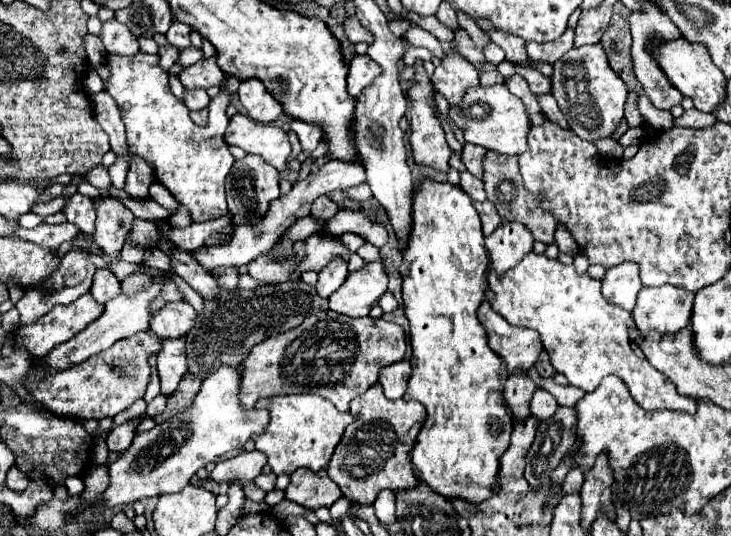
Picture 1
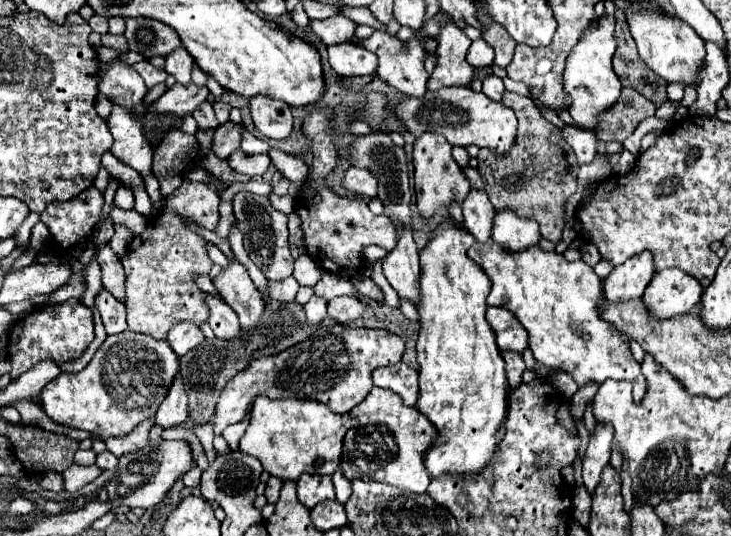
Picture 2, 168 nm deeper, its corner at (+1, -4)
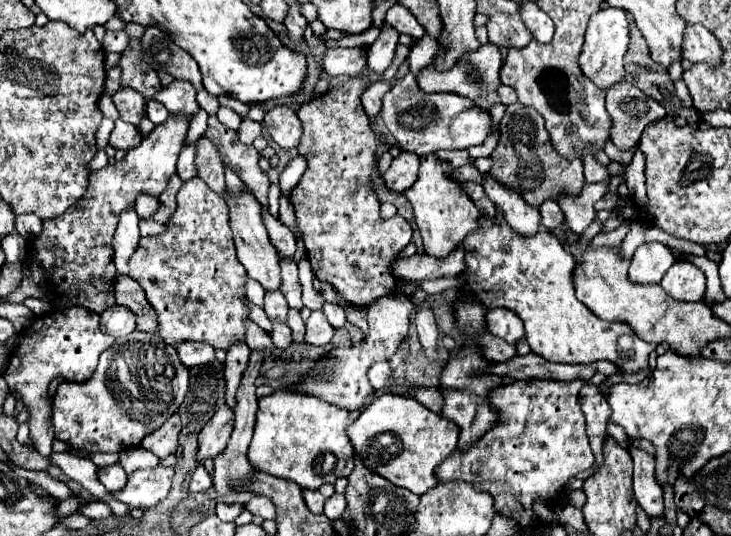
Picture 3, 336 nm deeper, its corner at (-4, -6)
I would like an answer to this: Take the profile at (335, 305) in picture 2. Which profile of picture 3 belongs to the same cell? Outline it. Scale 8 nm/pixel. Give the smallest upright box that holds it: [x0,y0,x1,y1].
[323,303,345,329]

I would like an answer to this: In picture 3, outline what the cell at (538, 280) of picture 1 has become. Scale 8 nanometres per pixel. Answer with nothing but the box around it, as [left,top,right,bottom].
[463,211,653,377]

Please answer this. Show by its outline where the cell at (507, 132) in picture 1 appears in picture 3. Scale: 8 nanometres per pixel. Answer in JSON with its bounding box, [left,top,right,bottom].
[381,73,493,155]

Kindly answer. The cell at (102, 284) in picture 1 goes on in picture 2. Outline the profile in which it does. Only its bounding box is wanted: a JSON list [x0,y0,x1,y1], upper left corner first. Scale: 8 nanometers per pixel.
[96,291,128,335]

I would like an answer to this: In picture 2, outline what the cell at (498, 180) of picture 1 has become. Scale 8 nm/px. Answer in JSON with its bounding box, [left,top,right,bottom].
[478,91,578,243]

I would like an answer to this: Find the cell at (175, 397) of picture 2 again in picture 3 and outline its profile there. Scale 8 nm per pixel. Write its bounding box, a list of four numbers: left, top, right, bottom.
[141,413,181,459]

